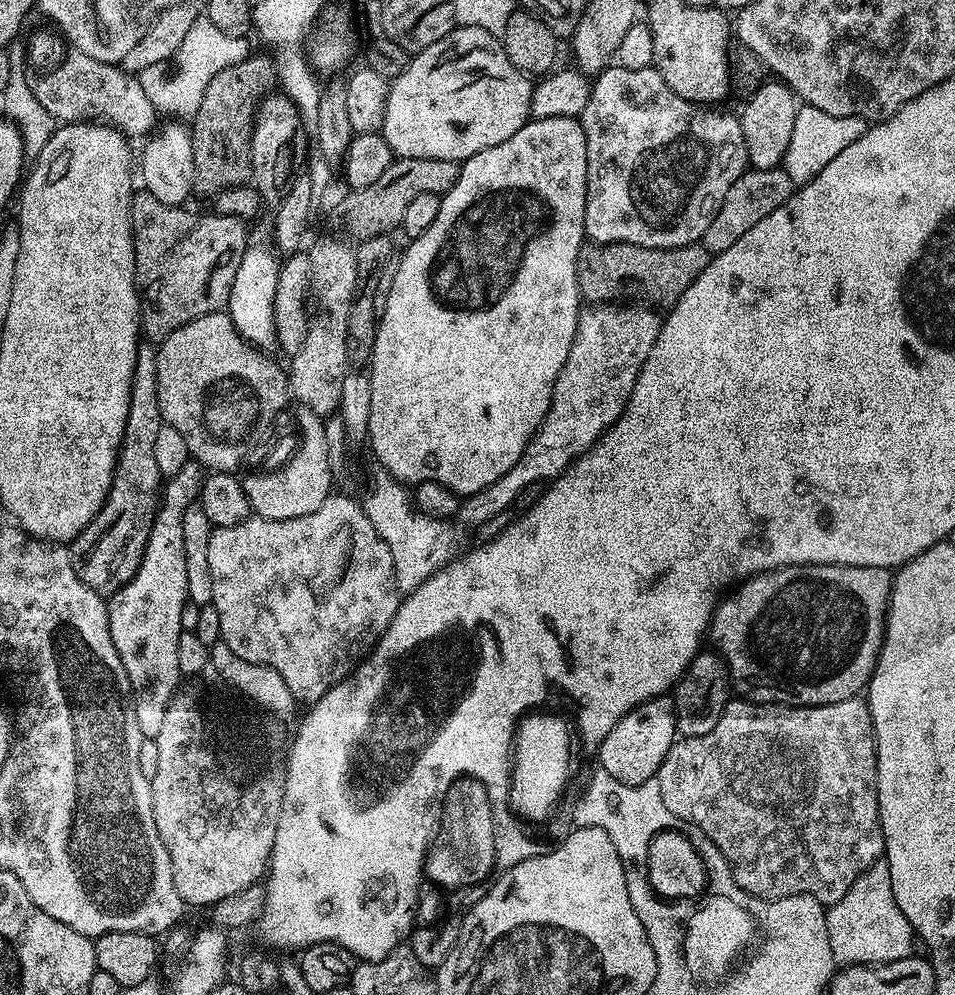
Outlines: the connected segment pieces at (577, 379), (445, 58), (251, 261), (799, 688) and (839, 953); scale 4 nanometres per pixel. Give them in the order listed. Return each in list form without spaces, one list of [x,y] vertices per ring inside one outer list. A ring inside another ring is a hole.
[[[616,302],[598,304],[581,311],[566,366],[562,366],[558,382],[554,382],[550,410],[536,437],[526,446],[522,458],[518,458],[498,482],[478,490],[461,503],[455,515],[457,521],[461,520],[468,528],[490,523],[508,507],[511,509],[527,487],[555,480],[583,452],[600,441],[601,434],[624,412],[638,374],[658,338],[662,320],[655,314],[651,307],[636,302],[627,306]]]
[[[457,26],[446,38],[438,38],[434,46],[415,53],[406,70],[391,80],[386,98],[386,114],[379,133],[388,143],[393,157],[442,158],[463,162],[498,142],[506,142],[530,118],[533,81],[515,68],[501,41],[478,26]]]
[[[261,215],[249,229],[247,249],[243,252],[230,288],[230,298],[226,309],[235,329],[248,344],[268,352],[277,347],[277,332],[274,326],[274,293],[280,273],[275,247],[275,219]],[[276,255],[276,256],[275,256]]]
[[[796,564],[792,568],[777,568],[775,572],[759,572],[757,576],[750,576],[743,581],[735,590],[729,591],[724,599],[717,603],[716,611],[713,612],[710,621],[710,644],[715,649],[721,660],[728,668],[728,678],[730,681],[730,688],[737,697],[745,700],[751,700],[754,704],[786,704],[790,708],[813,708],[819,704],[833,704],[834,702],[842,702],[851,696],[860,696],[861,693],[867,689],[868,679],[872,676],[872,671],[876,665],[876,655],[880,653],[880,647],[884,641],[884,621],[888,618],[888,602],[892,598],[892,586],[894,583],[894,576],[889,569],[886,568],[847,568],[844,564]]]
[[[883,858],[867,868],[847,894],[827,909],[827,913],[830,950],[834,950],[837,965],[889,964],[913,955],[914,933],[894,898],[888,862]]]

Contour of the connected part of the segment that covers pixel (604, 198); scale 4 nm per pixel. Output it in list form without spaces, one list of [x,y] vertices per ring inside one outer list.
[[[609,66],[591,85],[590,102],[578,117],[586,134],[588,167],[585,237],[596,246],[633,244],[647,248],[681,248],[703,241],[706,226],[714,222],[714,214],[718,214],[730,186],[749,167],[739,119],[674,94],[655,66],[642,70]]]

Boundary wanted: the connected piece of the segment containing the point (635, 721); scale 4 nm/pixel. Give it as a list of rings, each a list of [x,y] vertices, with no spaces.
[[[671,695],[656,696],[653,700],[632,708],[602,738],[598,759],[599,767],[610,778],[618,778],[623,784],[641,784],[655,777],[656,771],[662,766],[666,754],[676,743],[676,708],[672,704]]]

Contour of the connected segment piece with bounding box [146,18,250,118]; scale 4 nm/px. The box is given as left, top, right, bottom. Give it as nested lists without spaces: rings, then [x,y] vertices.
[[[200,18],[194,22],[172,57],[150,66],[146,73],[146,98],[154,102],[157,113],[164,115],[165,112],[168,115],[165,117],[195,116],[198,106],[202,106],[202,94],[206,94],[206,86],[210,86],[210,78],[214,78],[218,70],[226,70],[226,66],[234,66],[234,62],[245,60],[250,55],[248,42],[247,39],[218,30],[218,26],[207,18]]]

